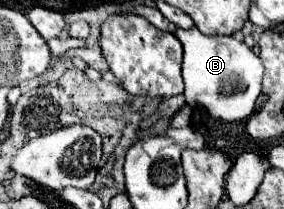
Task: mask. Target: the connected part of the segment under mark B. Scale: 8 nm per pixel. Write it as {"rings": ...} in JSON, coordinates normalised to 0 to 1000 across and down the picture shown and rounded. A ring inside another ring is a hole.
{"rings":[[[694,129],[623,139],[623,187],[644,215],[644,388],[651,388],[651,474],[673,512],[708,502],[750,560],[785,579],[849,579],[891,541],[898,483],[919,445],[926,311],[919,282],[827,177],[736,177],[715,167]]]}

